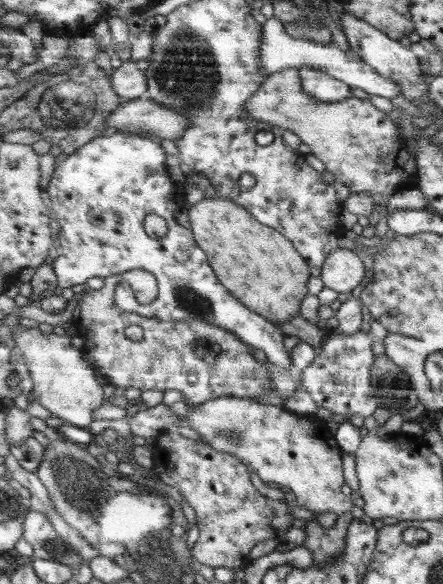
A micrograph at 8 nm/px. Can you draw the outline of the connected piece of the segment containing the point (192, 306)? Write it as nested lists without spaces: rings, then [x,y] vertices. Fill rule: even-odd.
[[[121,132],[93,138],[56,167],[48,192],[51,197],[51,212],[57,214],[56,219],[61,225],[56,241],[64,254],[52,261],[59,278],[59,286],[62,288],[72,288],[76,284],[86,286],[86,280],[93,276],[104,279],[106,276],[122,274],[127,270],[147,270],[156,277],[158,295],[148,304],[140,304],[136,298],[132,298],[130,312],[162,321],[170,319],[210,321],[210,324],[236,333],[238,339],[242,339],[246,345],[262,349],[274,366],[290,371],[292,359],[290,352],[282,343],[284,334],[281,329],[246,305],[240,304],[234,296],[230,296],[218,280],[213,267],[208,266],[209,260],[206,260],[204,250],[196,246],[196,238],[192,238],[192,232],[176,224],[174,212],[178,210],[180,200],[172,198],[174,184],[168,178],[164,156],[166,156],[164,148],[158,142],[154,142],[153,137],[142,138],[142,134]],[[148,214],[157,214],[166,220],[168,232],[162,238],[150,238],[145,233],[142,224]]]

